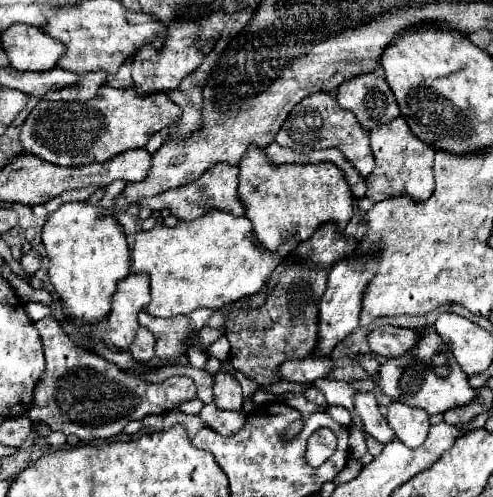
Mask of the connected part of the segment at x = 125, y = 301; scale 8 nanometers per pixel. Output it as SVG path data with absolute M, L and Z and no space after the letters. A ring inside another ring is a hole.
M129 274L121 280L115 296L113 310L107 318L109 322L109 340L119 350L129 350L137 334L139 322L137 314L149 304L149 278Z

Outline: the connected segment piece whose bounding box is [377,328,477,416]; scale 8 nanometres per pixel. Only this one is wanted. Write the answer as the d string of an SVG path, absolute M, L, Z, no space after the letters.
M433 328L419 330L421 340L417 342L417 348L409 356L401 356L397 360L385 360L379 370L379 390L407 406L423 408L427 414L443 414L451 408L459 408L465 404L471 404L477 396L477 388L473 388L467 380L467 376L457 368L457 360L453 360L453 354L449 352L449 346L437 336Z

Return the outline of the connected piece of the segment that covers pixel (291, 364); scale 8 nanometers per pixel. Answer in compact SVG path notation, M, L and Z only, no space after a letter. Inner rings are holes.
M307 356L303 360L287 360L279 368L281 368L279 380L309 384L309 382L315 382L317 378L323 378L327 372L331 372L331 358Z

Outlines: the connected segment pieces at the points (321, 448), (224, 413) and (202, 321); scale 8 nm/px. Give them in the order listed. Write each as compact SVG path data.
M321 428L307 440L305 458L311 466L321 466L327 458L333 456L335 446L337 446L337 436L333 436L329 428Z
M207 404L203 406L203 410L199 412L201 420L213 428L215 432L223 434L223 436L231 436L233 432L241 430L241 424L245 424L245 416L241 412L231 412L231 410L221 410L215 404Z
M207 308L197 310L197 312L191 312L189 314L189 330L191 332L197 332L199 328L203 328L207 324L207 320L209 320L211 314L213 314L213 310L207 310Z

